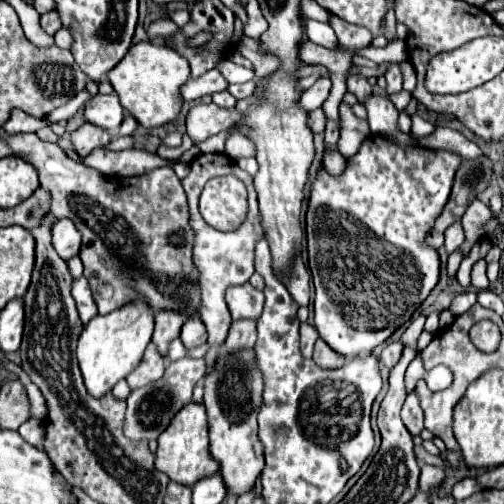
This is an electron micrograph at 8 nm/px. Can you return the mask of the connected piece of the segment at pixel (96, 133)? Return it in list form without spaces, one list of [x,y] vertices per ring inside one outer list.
[[[84,122],[78,130],[74,130],[70,134],[72,138],[72,144],[78,152],[78,156],[88,156],[94,148],[102,148],[110,142],[110,134],[98,126],[90,126],[88,122]]]

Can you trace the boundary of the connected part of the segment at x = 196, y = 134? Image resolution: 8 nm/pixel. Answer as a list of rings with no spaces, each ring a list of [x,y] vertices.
[[[196,104],[194,108],[190,108],[186,116],[186,130],[190,138],[198,144],[214,134],[230,130],[232,126],[238,124],[238,120],[240,120],[240,112],[236,106],[224,110],[214,104]]]

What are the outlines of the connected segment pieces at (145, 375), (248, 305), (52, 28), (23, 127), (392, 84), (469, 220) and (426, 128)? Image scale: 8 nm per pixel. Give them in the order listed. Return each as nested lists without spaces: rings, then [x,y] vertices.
[[[150,342],[148,348],[146,348],[146,354],[142,358],[142,362],[138,364],[138,368],[126,376],[126,382],[128,386],[134,390],[134,388],[140,388],[140,386],[146,386],[150,382],[156,382],[158,378],[162,378],[164,374],[164,368],[166,368],[166,358],[158,354],[158,348]]]
[[[248,282],[242,286],[230,286],[226,290],[226,304],[234,320],[258,318],[264,306],[264,294],[252,288]]]
[[[56,10],[40,15],[40,25],[43,30],[53,36],[61,27],[62,23]]]
[[[12,110],[12,116],[2,128],[6,134],[18,134],[18,132],[36,132],[38,128],[44,128],[44,126],[46,124],[42,122],[42,118],[32,118],[22,110]]]
[[[392,64],[386,72],[386,94],[394,94],[402,90],[402,74],[398,64]]]
[[[474,200],[468,206],[466,214],[462,216],[462,228],[464,228],[464,234],[466,234],[466,240],[460,246],[460,250],[464,254],[468,254],[470,248],[482,238],[482,230],[486,230],[488,220],[490,220],[490,208],[484,202]]]
[[[418,114],[412,116],[412,132],[414,132],[416,136],[428,136],[432,130],[434,130],[434,126],[432,126],[430,122],[426,122],[426,120],[420,118]]]

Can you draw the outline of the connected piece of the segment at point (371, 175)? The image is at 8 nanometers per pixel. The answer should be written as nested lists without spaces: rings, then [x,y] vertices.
[[[368,136],[360,150],[346,160],[346,168],[340,176],[332,176],[326,172],[326,168],[320,168],[316,174],[316,180],[310,186],[310,198],[308,198],[308,212],[306,212],[306,238],[308,238],[308,264],[310,272],[314,278],[316,286],[316,296],[314,296],[314,326],[320,334],[320,338],[334,348],[338,354],[344,354],[348,360],[354,358],[356,354],[372,354],[372,350],[382,344],[386,338],[394,334],[396,328],[400,328],[404,322],[412,318],[416,308],[428,298],[428,294],[434,290],[434,286],[440,280],[440,256],[432,246],[426,246],[426,234],[432,230],[434,220],[438,214],[444,210],[450,190],[452,190],[452,180],[454,174],[460,166],[462,158],[456,152],[448,150],[434,150],[434,148],[422,148],[418,150],[402,150],[402,146],[394,146],[394,142],[386,142],[384,138],[372,138]]]

